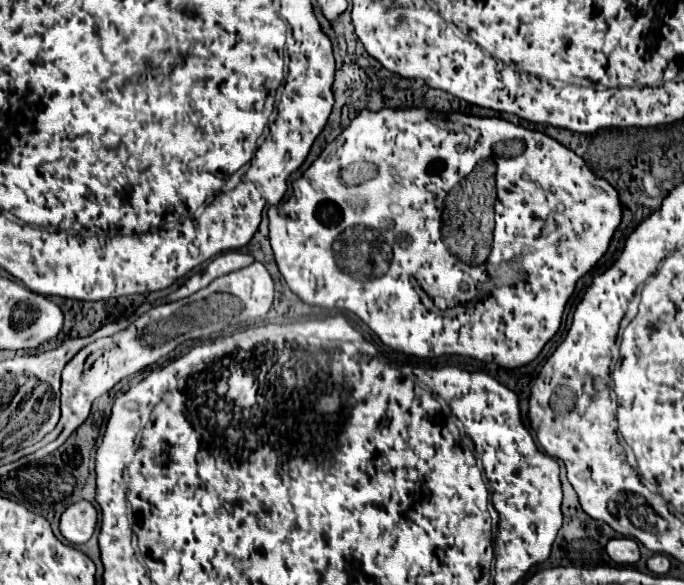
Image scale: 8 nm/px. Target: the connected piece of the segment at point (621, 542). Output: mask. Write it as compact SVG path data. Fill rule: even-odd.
M614 538L606 546L608 556L616 564L634 564L640 560L640 548L632 538Z

